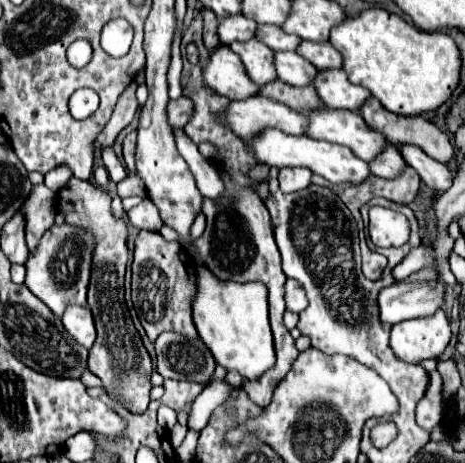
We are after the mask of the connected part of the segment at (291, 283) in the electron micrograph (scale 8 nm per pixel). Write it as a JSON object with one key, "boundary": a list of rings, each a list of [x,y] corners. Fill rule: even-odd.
{"boundary":[[[287,279],[287,283],[285,283],[285,301],[287,301],[287,309],[289,309],[289,311],[299,313],[299,311],[307,309],[305,289],[299,285],[299,281]]]}

